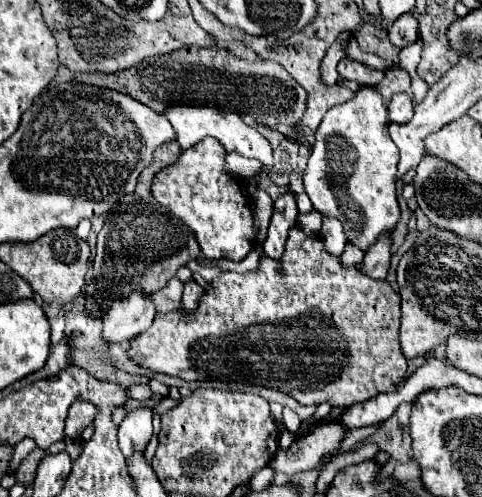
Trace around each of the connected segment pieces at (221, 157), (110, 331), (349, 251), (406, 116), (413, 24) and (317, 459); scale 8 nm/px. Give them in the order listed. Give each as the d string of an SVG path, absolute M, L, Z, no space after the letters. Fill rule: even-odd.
M201 140L195 146L183 150L181 158L163 168L155 180L153 180L153 196L167 206L175 216L179 216L197 236L201 252L207 260L233 260L233 262L241 262L253 248L255 244L255 230L253 230L253 212L251 212L251 200L245 194L243 186L239 184L237 178L229 176L225 172L225 152L223 146L219 144L219 140Z
M133 290L129 296L113 300L103 316L103 338L107 342L123 342L139 332L145 332L155 318L155 304L143 290Z
M347 244L347 248L345 248L345 252L341 254L341 262L345 264L345 266L349 266L351 264L351 260L361 260L365 254L359 250L359 248L355 248L355 246L351 246L351 244Z
M401 92L401 94L393 94L387 110L389 110L389 120L391 120L391 122L403 124L403 122L409 122L411 116L413 116L413 102L411 102L411 98L409 98L407 94L403 94L403 92Z
M411 14L399 16L389 28L391 44L397 48L405 48L417 40L417 20Z
M323 422L311 432L307 432L303 438L297 438L287 452L279 450L269 462L269 466L275 472L283 472L287 476L313 470L321 464L325 456L333 456L339 450L345 434L347 428L343 424Z

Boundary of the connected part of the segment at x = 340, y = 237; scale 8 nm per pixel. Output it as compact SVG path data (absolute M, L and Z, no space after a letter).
M323 216L322 226L319 235L325 242L325 250L333 256L339 256L345 248L345 234L343 225L339 220Z

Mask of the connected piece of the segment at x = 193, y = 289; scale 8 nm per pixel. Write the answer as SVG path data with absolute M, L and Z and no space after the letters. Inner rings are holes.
M189 280L185 284L185 292L183 292L183 304L181 304L181 310L187 310L191 312L191 308L195 308L199 296L203 294L203 288L195 282L195 280Z

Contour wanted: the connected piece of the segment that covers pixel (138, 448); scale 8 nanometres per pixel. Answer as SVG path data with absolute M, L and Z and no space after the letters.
M137 408L127 414L127 418L119 424L119 448L125 458L131 458L135 452L143 454L153 434L151 426L151 410Z

